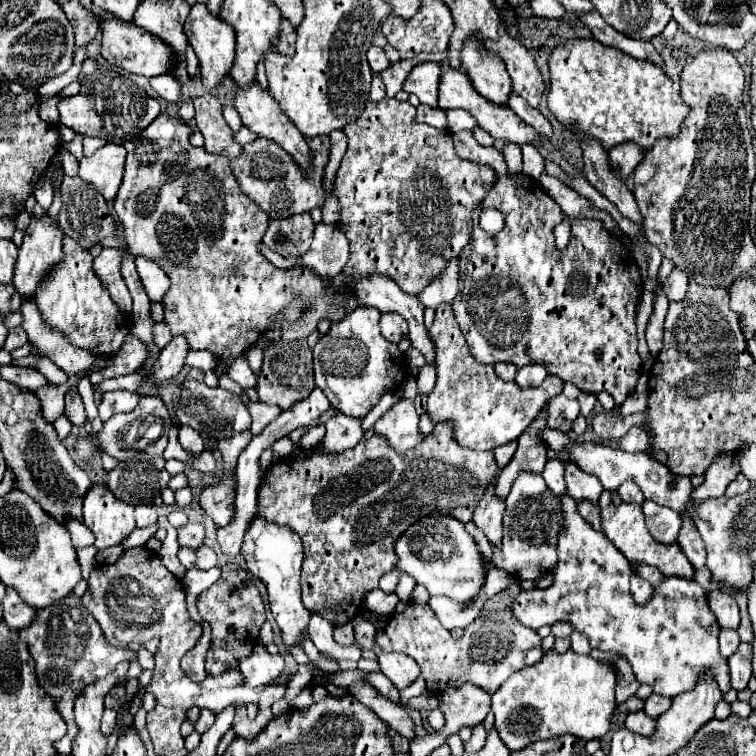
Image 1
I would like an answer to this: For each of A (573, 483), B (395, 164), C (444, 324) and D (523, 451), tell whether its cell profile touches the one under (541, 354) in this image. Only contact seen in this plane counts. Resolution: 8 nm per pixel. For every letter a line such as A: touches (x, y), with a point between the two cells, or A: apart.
A: apart
B: touches (472, 218)
C: touches (466, 340)
D: apart

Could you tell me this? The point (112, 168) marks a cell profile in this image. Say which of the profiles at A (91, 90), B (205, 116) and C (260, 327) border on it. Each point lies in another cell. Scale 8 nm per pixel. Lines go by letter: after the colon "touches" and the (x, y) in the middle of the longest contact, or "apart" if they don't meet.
A: touches (114, 142)
B: apart
C: touches (123, 173)

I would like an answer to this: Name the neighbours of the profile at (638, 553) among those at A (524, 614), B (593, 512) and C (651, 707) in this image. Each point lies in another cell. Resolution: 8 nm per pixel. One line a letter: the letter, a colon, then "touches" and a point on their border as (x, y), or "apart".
A: touches (616, 546)
B: touches (601, 520)
C: apart

